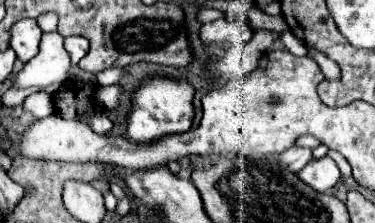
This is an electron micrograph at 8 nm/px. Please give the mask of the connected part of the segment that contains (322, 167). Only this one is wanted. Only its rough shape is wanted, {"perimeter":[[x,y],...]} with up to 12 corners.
{"perimeter":[[334,159],[310,161],[298,177],[324,193],[340,181]]}

